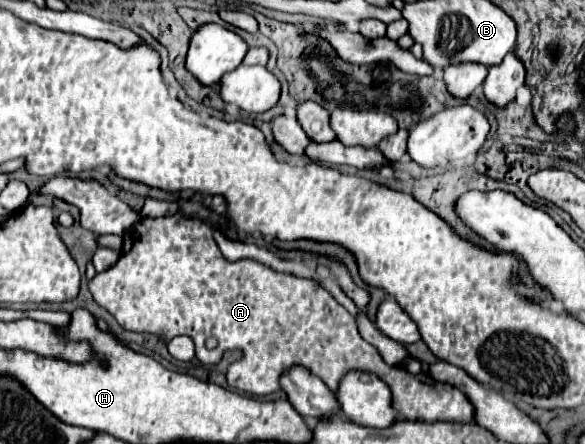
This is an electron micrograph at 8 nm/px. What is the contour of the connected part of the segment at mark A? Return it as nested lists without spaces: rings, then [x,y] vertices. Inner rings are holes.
[[[180,213],[162,219],[140,219],[140,223],[124,235],[118,263],[107,271],[97,273],[88,287],[95,301],[110,311],[128,331],[152,333],[166,343],[178,335],[190,337],[196,345],[196,357],[204,365],[218,363],[228,349],[240,349],[242,359],[228,367],[226,379],[230,387],[250,395],[270,395],[278,391],[282,373],[292,365],[308,369],[334,393],[338,391],[340,379],[348,371],[368,371],[388,383],[394,395],[394,409],[400,417],[408,417],[408,421],[474,423],[474,405],[470,405],[468,397],[460,389],[440,381],[436,383],[428,373],[422,373],[420,377],[406,373],[402,367],[386,365],[378,351],[360,337],[356,319],[316,281],[278,271],[274,273],[274,269],[252,259],[240,259],[234,263],[226,261],[212,237],[212,227],[198,219],[186,219]]]

